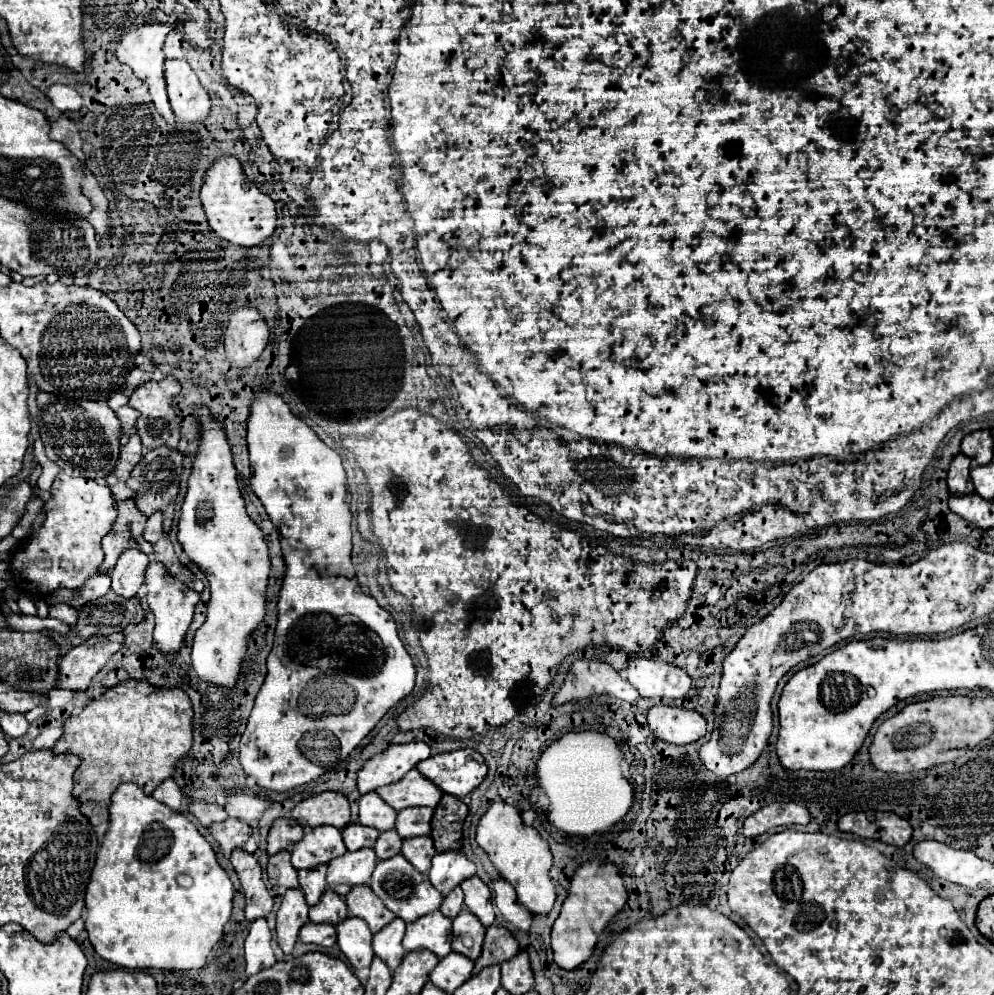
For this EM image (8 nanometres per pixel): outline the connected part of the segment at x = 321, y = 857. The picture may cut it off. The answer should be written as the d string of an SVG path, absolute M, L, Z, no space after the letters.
M320 826L312 828L304 834L304 838L292 846L292 866L296 870L302 868L316 868L318 864L326 864L328 860L340 856L346 852L346 846L342 842L342 834L338 828L332 826Z

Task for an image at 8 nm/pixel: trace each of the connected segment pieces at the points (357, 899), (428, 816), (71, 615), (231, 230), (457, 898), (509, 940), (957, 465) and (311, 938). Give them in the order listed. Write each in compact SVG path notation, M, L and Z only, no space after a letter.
M368 886L352 888L352 892L348 892L344 900L346 900L348 910L354 916L366 920L366 924L372 932L382 930L386 924L390 924L396 918L392 912L388 912L388 908L384 908L380 898Z
M404 808L398 812L396 818L396 830L402 838L412 838L412 836L422 836L430 834L430 820L432 820L434 810L432 808Z
M54 604L48 610L50 610L52 618L58 618L58 620L70 624L70 626L74 626L76 620L78 620L78 612L72 606L68 606L68 604Z
M222 154L208 166L204 172L204 184L200 188L200 202L210 228L232 244L256 246L262 240L270 238L276 228L274 200L246 180L242 164L236 156Z
M456 886L456 888L444 898L444 902L442 902L442 906L440 906L440 912L442 912L444 916L448 916L448 918L456 918L458 912L462 910L462 906L464 906L464 894L462 894L462 888Z
M492 924L486 928L486 938L482 944L482 954L474 964L474 974L478 974L482 968L492 966L492 964L500 964L512 956L516 956L520 950L516 938L498 924Z
M962 452L954 456L950 468L948 468L948 476L946 476L948 488L954 494L972 494L974 492L974 484L970 480L970 458L964 456Z
M306 922L300 928L300 940L312 942L312 944L318 944L318 946L334 946L336 944L336 928L332 924Z

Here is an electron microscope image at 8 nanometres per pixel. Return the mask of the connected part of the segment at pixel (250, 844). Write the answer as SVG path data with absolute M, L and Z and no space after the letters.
M228 818L224 822L212 824L210 834L216 838L216 842L220 844L220 850L226 858L232 854L234 848L242 848L248 854L254 854L258 848L252 828L236 818Z

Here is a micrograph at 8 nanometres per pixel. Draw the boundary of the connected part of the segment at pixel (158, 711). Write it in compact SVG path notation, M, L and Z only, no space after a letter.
M126 680L106 690L98 700L92 700L78 716L64 722L64 732L52 748L54 754L76 754L82 762L74 774L74 798L80 802L80 812L92 826L108 822L108 806L112 792L122 782L138 784L146 794L152 794L160 782L170 778L176 762L188 754L192 746L192 706L182 688L154 688L146 680Z

